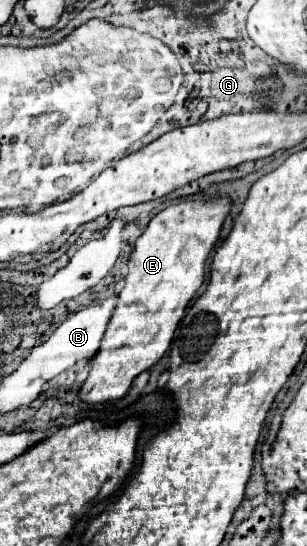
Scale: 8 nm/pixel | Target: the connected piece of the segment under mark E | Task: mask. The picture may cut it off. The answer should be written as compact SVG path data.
M227 197L213 201L179 201L159 211L149 221L129 257L125 285L119 293L101 347L91 359L89 377L79 389L81 401L97 405L123 399L133 379L149 371L167 353L189 301L203 285L205 259L219 239L229 209L231 201Z

